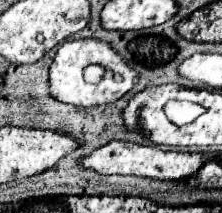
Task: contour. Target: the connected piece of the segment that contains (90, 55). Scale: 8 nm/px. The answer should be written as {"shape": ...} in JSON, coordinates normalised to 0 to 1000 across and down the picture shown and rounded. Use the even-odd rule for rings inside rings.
{"shape":[[[347,183],[347,192],[302,192],[266,221],[221,324],[221,380],[230,380],[230,446],[248,465],[266,465],[275,437],[284,484],[347,502],[428,502],[428,493],[518,484],[527,465],[545,465],[572,427],[590,427],[617,399],[626,343],[590,324],[491,202],[464,202],[446,183]],[[392,305],[455,305],[473,324],[446,390],[410,399],[374,371],[374,324]]]}

